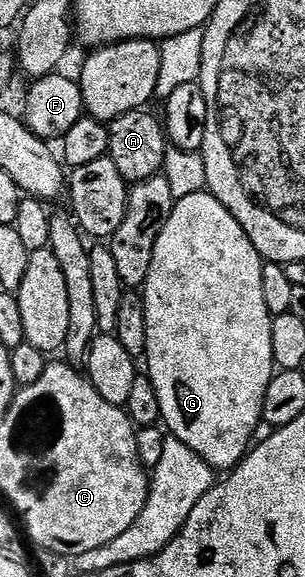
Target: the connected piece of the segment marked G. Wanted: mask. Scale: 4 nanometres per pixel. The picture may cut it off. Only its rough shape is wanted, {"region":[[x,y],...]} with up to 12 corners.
{"region":[[208,190],[143,288],[161,423],[217,473],[275,364],[263,260]]}

